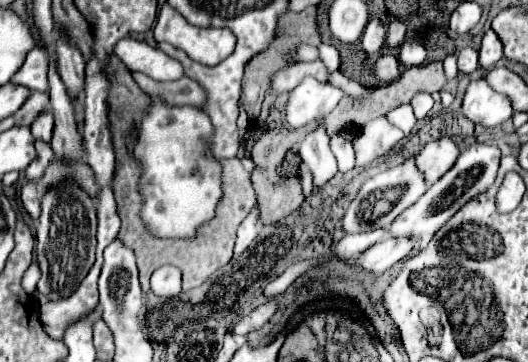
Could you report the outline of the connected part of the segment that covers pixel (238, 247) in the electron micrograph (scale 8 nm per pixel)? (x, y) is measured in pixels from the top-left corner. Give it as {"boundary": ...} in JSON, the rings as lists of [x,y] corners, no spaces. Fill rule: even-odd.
{"boundary":[[[253,208],[249,212],[249,216],[243,220],[243,224],[239,226],[239,230],[237,230],[237,240],[235,240],[235,248],[233,248],[233,260],[239,258],[247,250],[247,246],[257,236],[257,230],[259,230],[259,226],[257,226],[257,208]]]}

